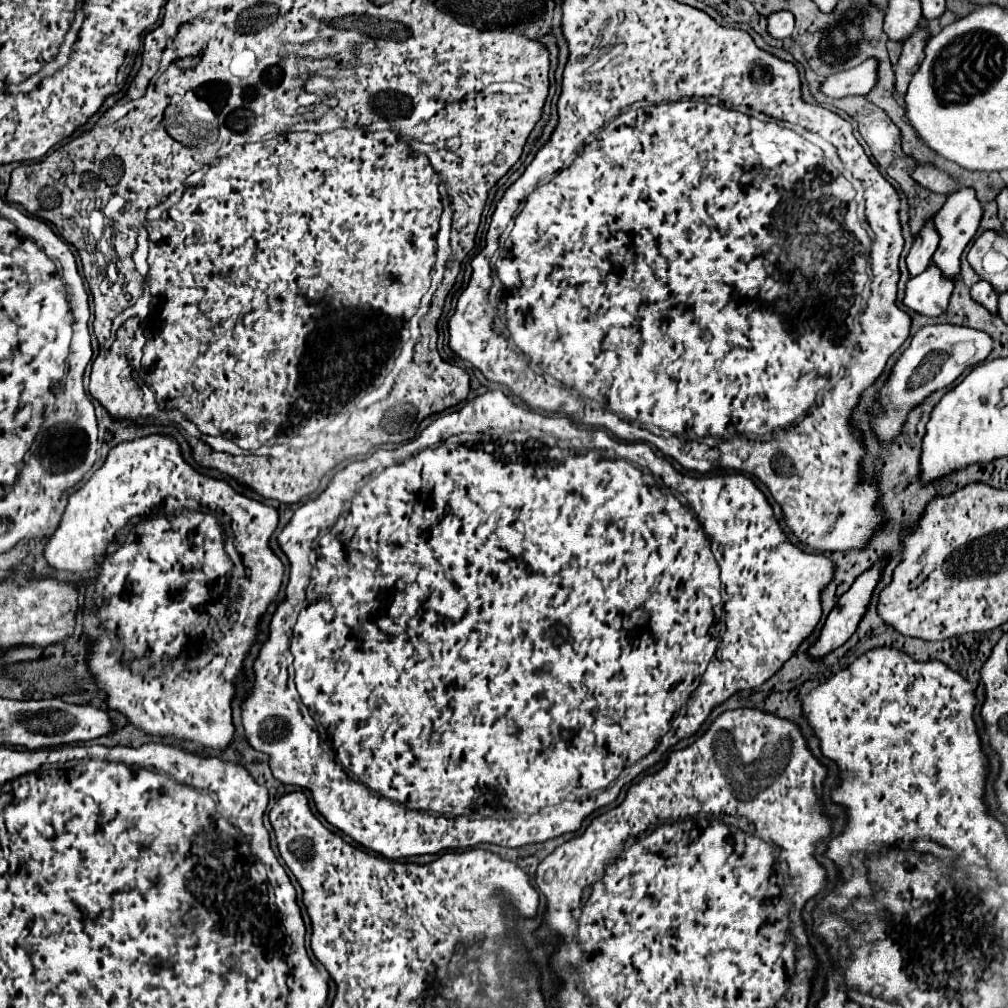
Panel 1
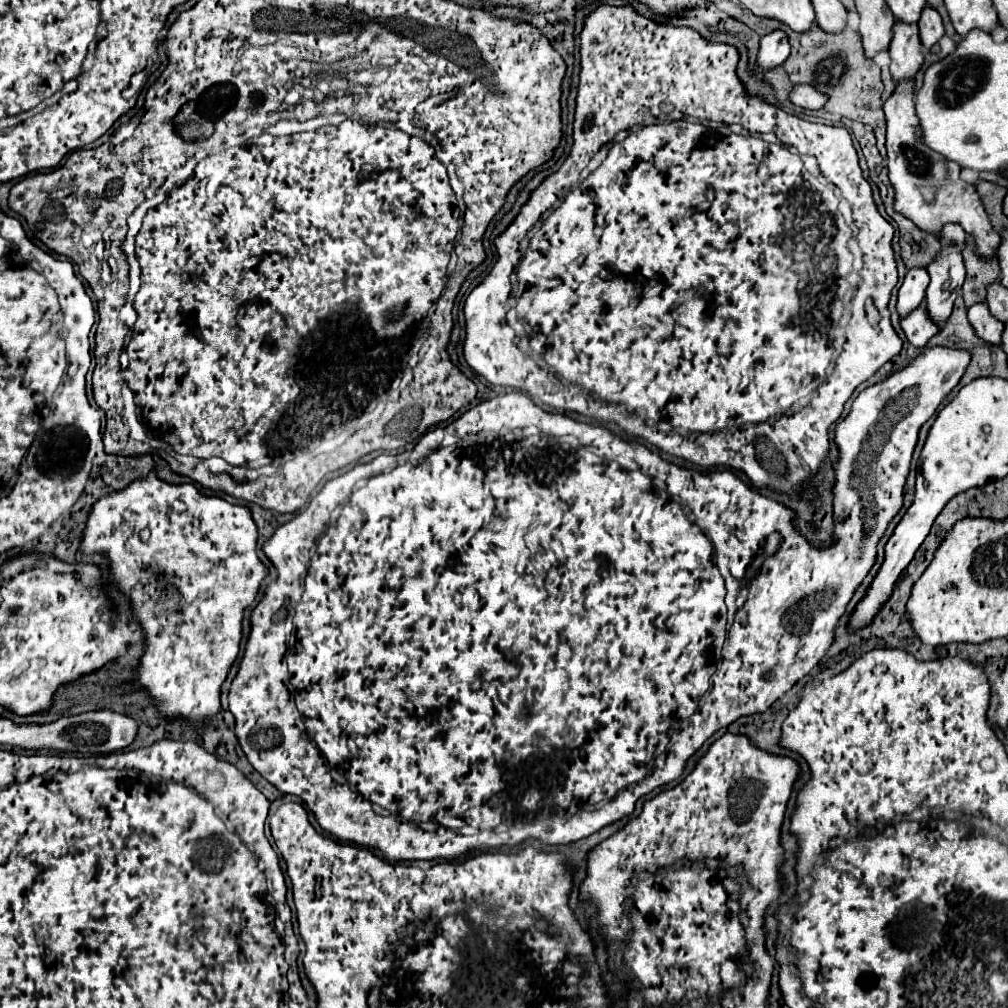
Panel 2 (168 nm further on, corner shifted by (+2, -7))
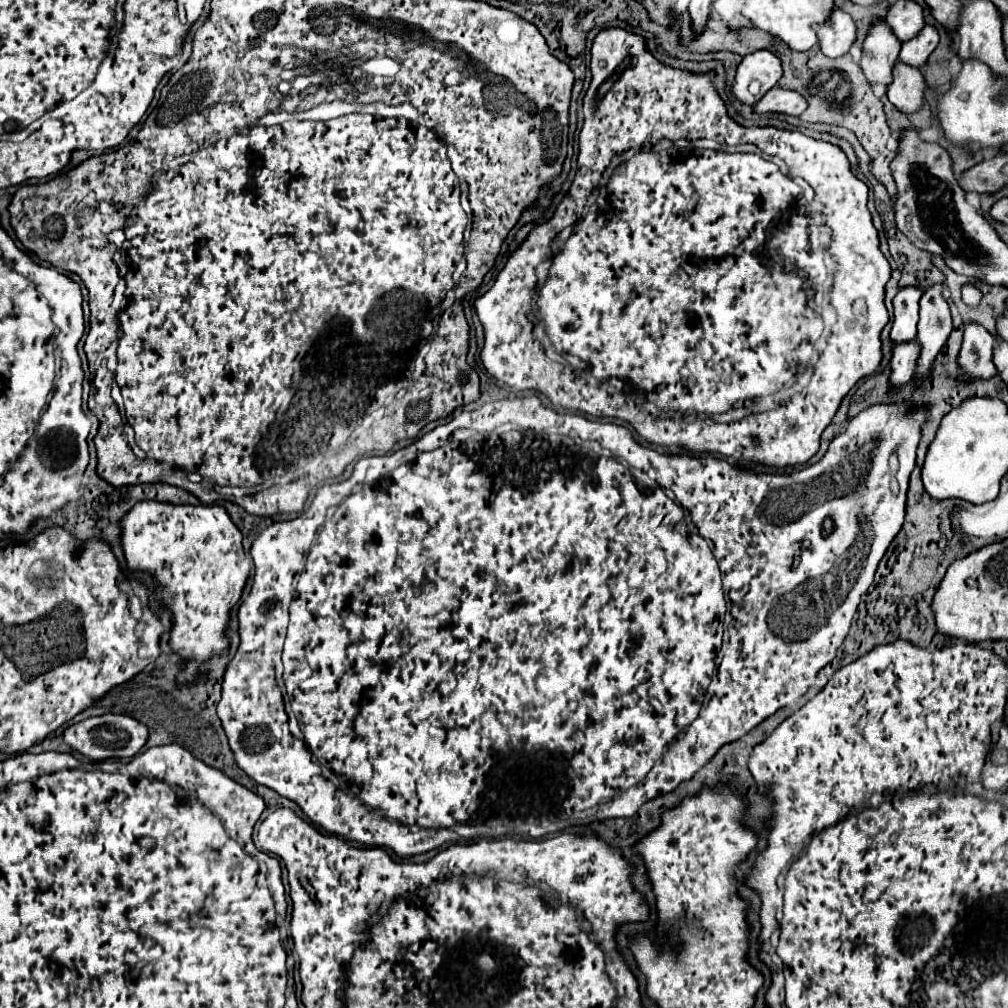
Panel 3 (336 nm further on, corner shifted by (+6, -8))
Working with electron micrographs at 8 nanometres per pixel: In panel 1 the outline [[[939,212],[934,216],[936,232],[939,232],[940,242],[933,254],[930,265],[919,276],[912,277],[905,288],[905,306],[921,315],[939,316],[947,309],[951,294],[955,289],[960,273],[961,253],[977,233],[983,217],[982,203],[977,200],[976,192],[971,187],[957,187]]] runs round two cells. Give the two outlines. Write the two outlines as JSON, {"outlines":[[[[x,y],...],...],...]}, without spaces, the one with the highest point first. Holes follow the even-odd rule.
{"outlines":[[[[957,187],[950,196],[945,196],[946,201],[939,212],[934,216],[936,232],[939,232],[940,242],[933,254],[932,261],[936,264],[944,277],[959,277],[961,253],[974,235],[977,233],[983,217],[982,203],[977,200],[976,192],[971,187]]],[[[931,260],[923,273],[912,277],[905,288],[905,306],[921,315],[939,316],[947,309],[959,277],[944,277]]]]}

